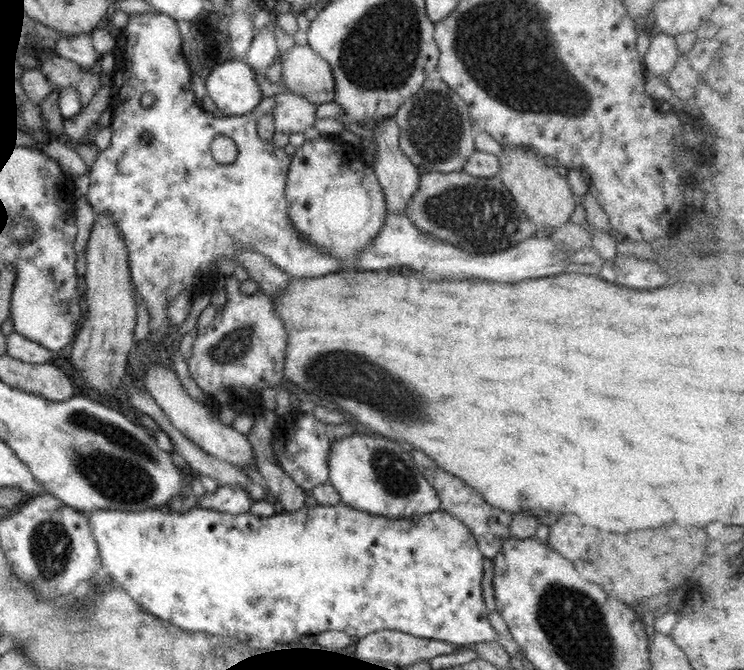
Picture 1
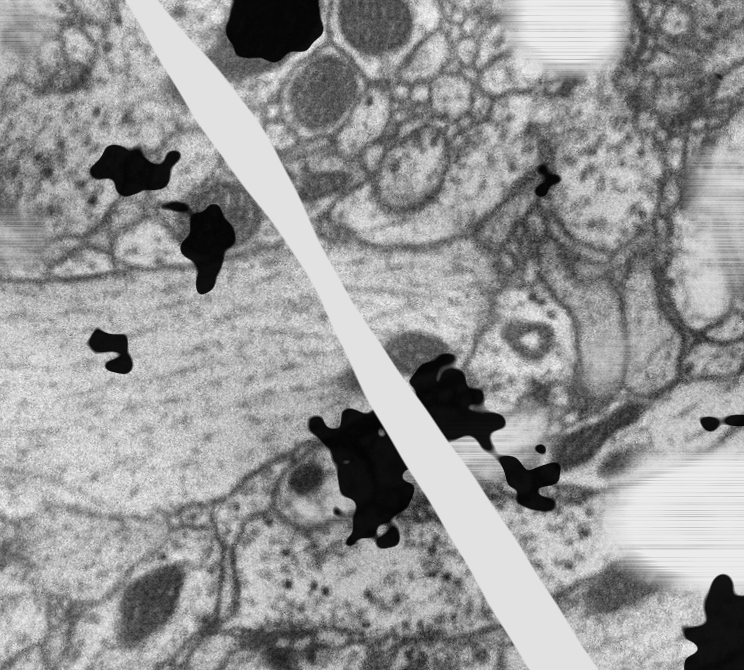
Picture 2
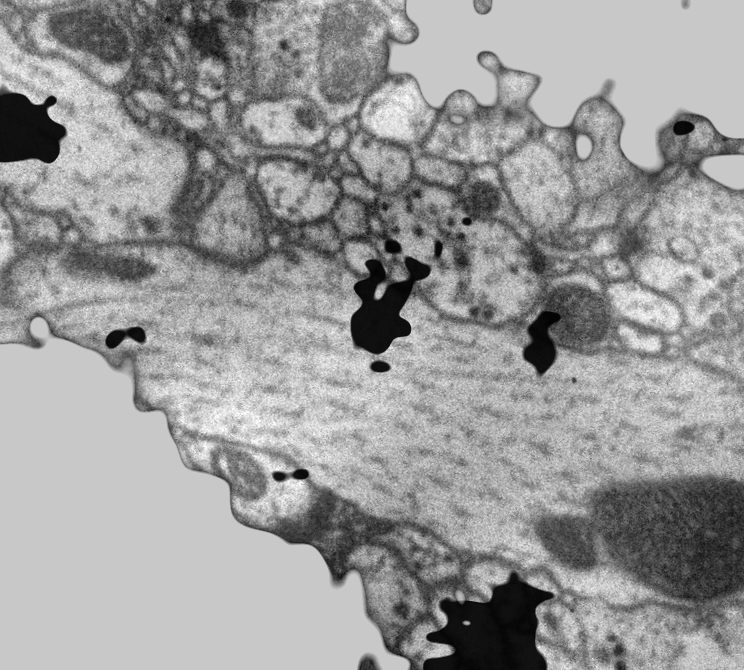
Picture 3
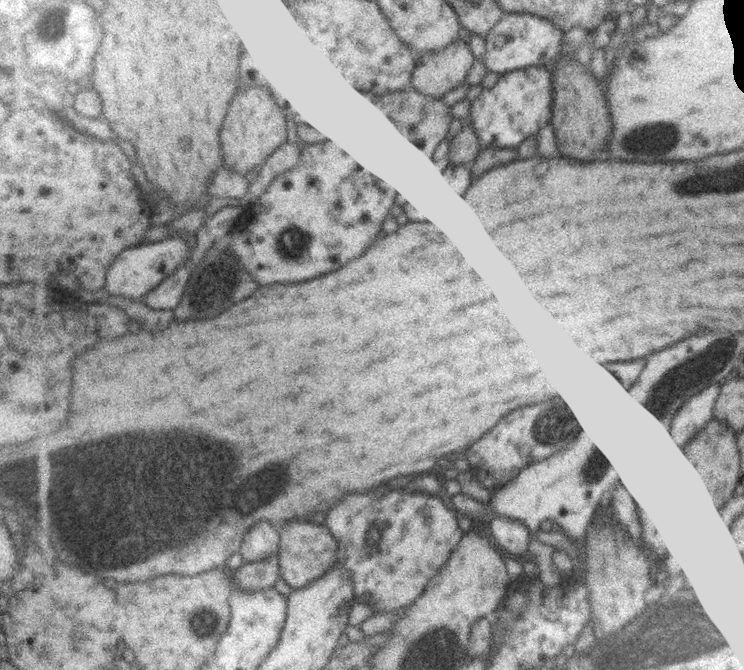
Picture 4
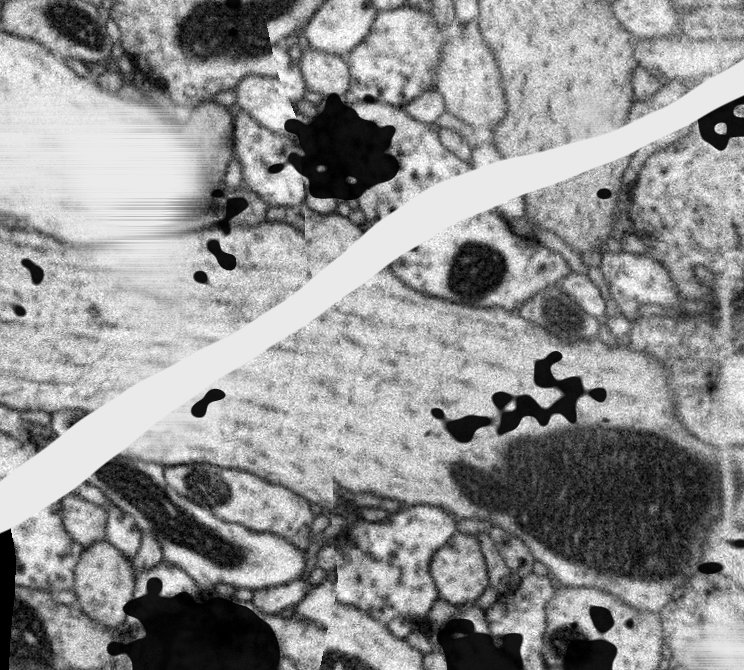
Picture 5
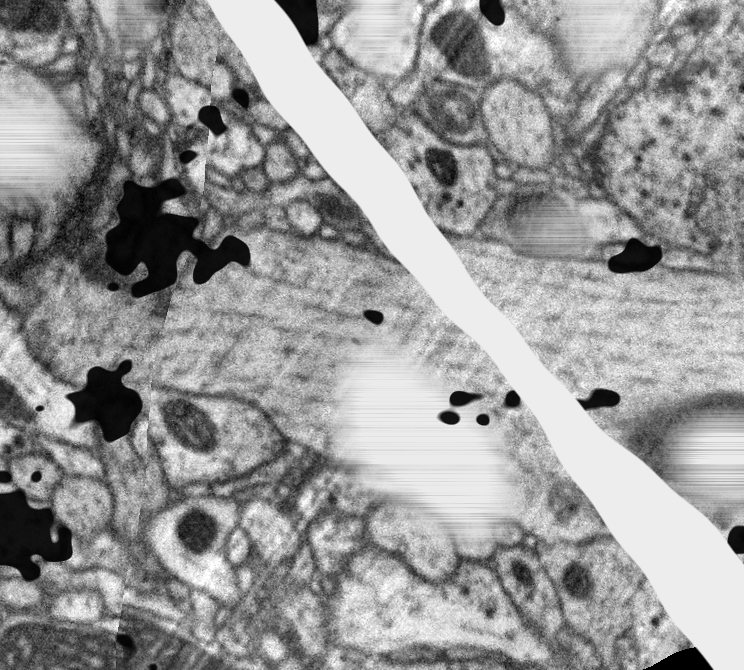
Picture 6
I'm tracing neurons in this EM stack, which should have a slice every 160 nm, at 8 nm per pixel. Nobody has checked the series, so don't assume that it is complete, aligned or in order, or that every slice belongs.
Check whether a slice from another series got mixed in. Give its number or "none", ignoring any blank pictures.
none

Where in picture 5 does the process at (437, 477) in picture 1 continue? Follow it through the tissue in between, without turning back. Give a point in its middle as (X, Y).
(459, 569)

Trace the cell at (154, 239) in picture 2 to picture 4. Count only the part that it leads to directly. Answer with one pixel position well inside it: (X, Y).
(138, 270)

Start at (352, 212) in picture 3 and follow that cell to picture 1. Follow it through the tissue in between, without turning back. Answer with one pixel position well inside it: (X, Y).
(291, 113)

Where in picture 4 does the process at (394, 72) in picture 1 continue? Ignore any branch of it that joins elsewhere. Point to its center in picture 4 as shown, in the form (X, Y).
(422, 18)

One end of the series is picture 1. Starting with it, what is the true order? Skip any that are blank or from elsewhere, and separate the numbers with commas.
1, 2, 6, 3, 4, 5

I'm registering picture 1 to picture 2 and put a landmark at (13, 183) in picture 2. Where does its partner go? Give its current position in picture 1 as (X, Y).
(702, 191)

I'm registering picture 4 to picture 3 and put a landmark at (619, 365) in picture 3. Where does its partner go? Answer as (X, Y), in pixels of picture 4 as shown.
(177, 325)

